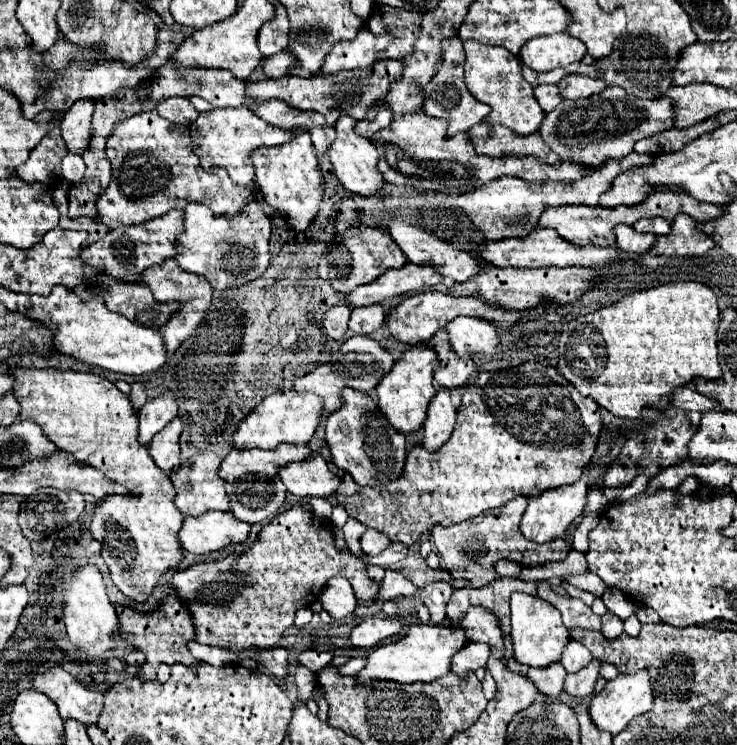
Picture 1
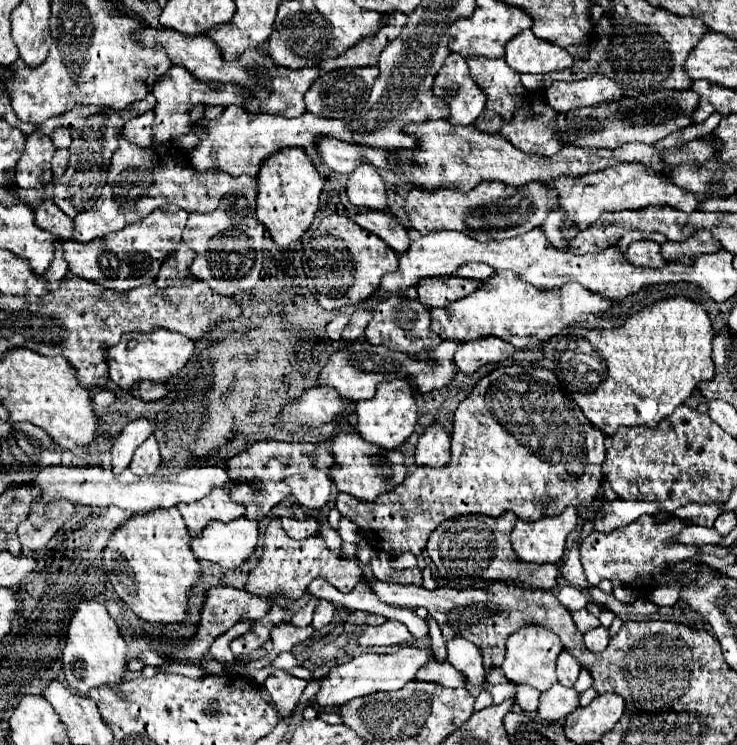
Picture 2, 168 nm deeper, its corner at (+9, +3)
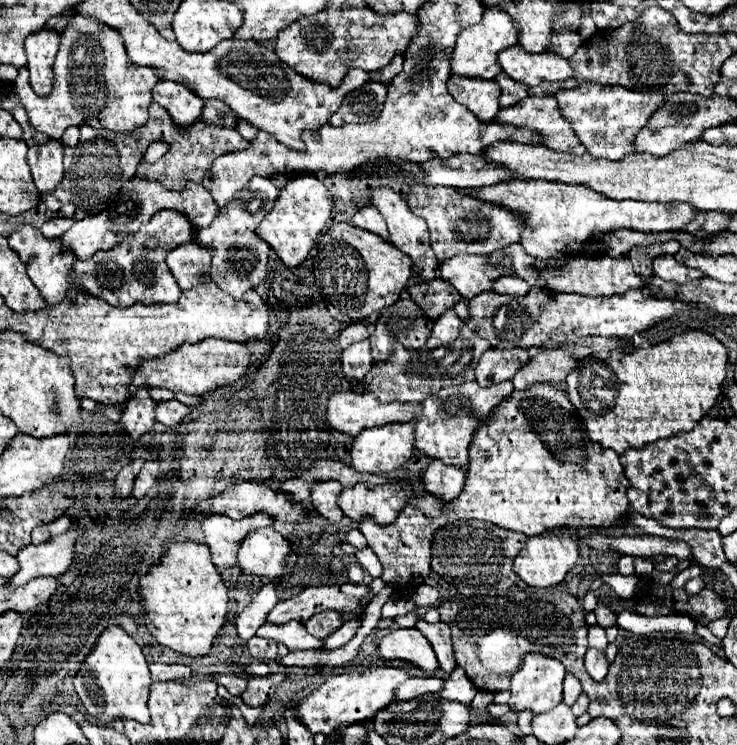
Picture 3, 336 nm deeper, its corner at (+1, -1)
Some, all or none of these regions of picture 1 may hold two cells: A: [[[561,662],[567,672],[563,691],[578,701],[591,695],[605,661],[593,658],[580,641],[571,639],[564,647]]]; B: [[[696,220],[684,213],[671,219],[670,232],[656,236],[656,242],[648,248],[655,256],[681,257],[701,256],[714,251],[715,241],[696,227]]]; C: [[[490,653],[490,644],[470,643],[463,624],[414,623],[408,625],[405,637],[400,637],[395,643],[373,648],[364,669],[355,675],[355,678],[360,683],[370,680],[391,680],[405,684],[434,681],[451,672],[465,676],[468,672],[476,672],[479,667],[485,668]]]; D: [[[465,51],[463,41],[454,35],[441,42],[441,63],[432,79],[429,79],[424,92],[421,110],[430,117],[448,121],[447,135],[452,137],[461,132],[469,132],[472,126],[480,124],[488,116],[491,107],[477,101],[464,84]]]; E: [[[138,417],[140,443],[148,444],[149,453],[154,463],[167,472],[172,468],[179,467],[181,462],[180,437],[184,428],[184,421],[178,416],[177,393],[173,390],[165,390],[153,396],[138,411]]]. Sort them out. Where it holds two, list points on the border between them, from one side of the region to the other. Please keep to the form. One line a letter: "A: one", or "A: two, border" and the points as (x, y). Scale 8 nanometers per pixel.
A: two, border (593, 658), (578, 670), (567, 674)
B: one
C: two, border (469, 644), (451, 659), (452, 671)
D: one
E: two, border (177, 416), (174, 416), (148, 444)

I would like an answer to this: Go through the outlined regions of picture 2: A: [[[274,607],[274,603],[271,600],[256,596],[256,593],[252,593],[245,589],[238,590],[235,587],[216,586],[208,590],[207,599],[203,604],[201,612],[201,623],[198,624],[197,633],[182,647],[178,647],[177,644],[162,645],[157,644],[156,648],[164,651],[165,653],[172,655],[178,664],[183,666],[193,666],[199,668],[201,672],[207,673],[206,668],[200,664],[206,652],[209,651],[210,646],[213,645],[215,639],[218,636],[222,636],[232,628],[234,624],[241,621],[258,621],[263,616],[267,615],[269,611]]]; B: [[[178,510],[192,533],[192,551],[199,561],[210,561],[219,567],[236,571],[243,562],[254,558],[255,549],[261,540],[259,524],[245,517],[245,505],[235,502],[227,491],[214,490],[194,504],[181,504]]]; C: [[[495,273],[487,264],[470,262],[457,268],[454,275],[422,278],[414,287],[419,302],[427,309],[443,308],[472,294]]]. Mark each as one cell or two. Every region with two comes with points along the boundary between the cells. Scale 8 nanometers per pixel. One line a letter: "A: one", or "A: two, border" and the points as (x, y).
A: one
B: two, border (244, 517), (239, 516), (229, 522), (214, 520), (200, 535), (192, 535)
C: two, border (453, 275), (477, 279), (481, 283)

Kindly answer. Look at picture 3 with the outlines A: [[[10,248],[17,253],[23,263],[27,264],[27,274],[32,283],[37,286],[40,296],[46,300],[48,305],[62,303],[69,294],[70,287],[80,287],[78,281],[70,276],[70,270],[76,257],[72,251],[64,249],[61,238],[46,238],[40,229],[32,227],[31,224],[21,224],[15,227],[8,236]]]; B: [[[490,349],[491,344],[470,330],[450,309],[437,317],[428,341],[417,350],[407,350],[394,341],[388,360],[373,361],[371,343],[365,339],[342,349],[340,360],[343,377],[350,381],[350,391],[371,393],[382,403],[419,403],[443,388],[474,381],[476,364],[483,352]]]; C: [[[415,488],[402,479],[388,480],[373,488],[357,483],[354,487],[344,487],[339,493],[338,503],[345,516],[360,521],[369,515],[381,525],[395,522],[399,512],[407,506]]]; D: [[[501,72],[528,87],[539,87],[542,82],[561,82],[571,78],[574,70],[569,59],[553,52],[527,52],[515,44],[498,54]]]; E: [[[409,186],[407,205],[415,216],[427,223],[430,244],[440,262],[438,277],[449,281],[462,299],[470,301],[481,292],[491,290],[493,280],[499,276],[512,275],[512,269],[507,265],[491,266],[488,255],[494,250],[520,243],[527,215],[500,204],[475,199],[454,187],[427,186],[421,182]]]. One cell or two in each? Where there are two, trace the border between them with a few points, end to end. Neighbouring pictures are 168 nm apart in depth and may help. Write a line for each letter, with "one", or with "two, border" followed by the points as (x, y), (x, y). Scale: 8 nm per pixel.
A: one
B: two, border (373, 361), (361, 379), (350, 381)
C: one
D: one
E: two, border (487, 255), (459, 253), (446, 258), (440, 263)

